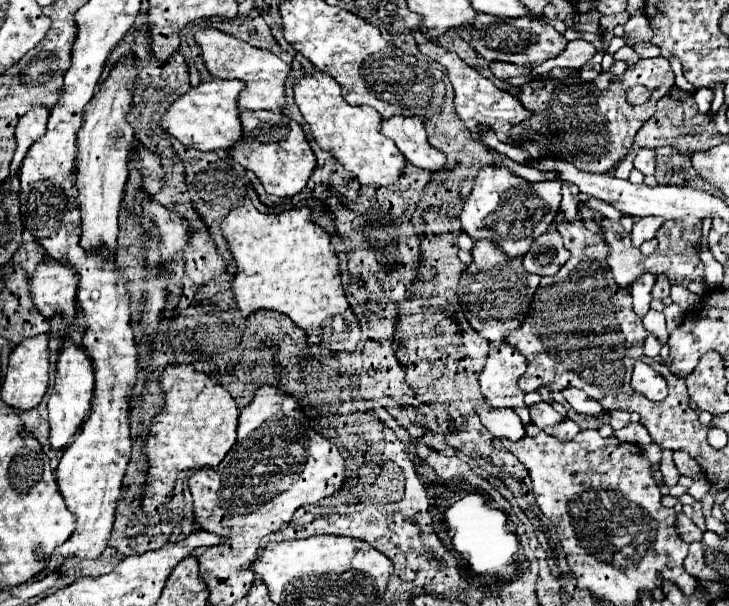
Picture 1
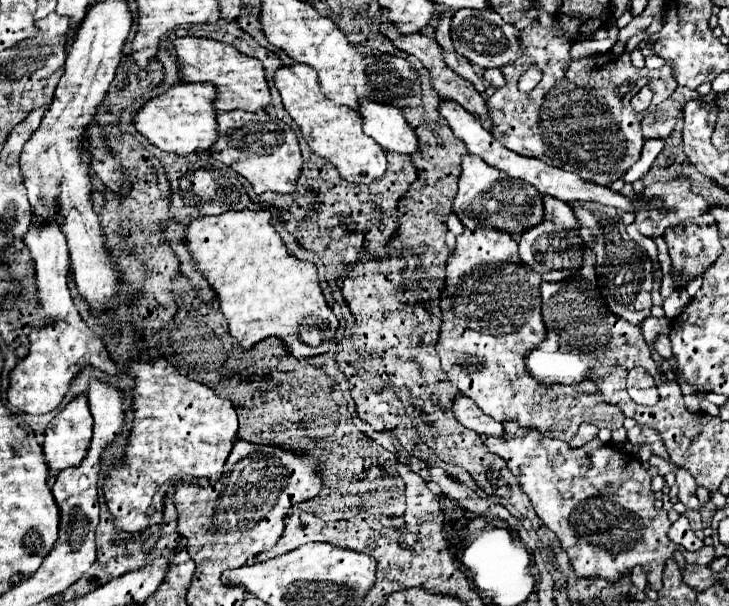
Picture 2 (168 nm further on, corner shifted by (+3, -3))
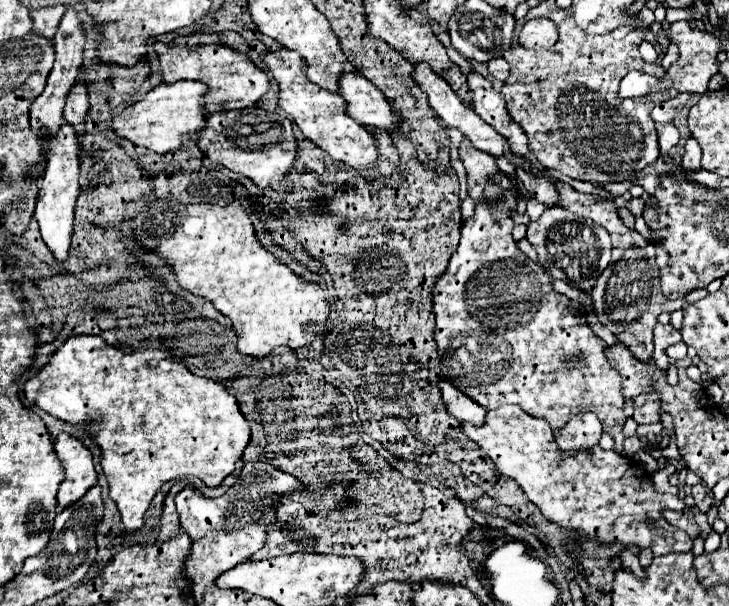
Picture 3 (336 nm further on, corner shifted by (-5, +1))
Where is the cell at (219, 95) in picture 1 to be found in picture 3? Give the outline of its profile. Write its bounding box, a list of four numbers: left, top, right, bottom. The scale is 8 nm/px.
[111,82,207,154]

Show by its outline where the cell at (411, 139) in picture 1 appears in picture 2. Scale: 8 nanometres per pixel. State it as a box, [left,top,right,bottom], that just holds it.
[357,98,417,154]

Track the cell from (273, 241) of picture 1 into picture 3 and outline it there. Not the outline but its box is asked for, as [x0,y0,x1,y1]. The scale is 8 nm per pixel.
[135,198,329,358]

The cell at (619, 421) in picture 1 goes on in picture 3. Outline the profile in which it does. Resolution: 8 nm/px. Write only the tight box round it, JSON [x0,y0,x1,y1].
[433,194,627,454]

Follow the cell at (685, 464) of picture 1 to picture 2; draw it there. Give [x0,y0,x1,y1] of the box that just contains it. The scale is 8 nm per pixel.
[677,468,699,510]

